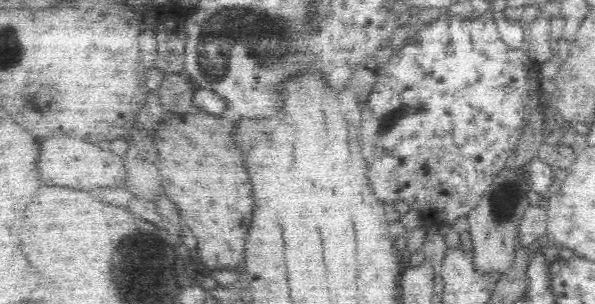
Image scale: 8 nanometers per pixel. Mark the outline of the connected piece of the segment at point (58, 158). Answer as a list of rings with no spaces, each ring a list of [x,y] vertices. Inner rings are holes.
[[[52,136],[42,144],[40,152],[40,180],[46,186],[68,186],[78,190],[90,190],[96,186],[123,186],[126,181],[124,161],[112,152],[100,150],[96,144],[76,140],[70,136]]]

